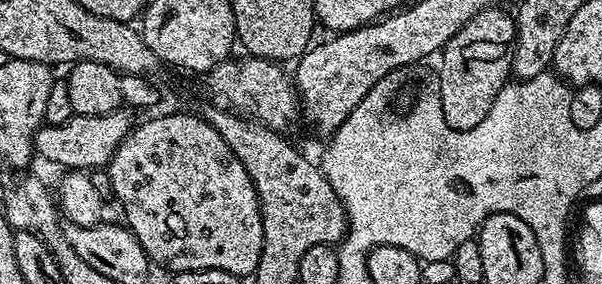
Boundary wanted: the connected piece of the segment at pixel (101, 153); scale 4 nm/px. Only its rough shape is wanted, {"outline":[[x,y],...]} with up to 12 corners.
{"outline":[[128,109],[42,125],[33,149],[66,171],[108,167]]}

